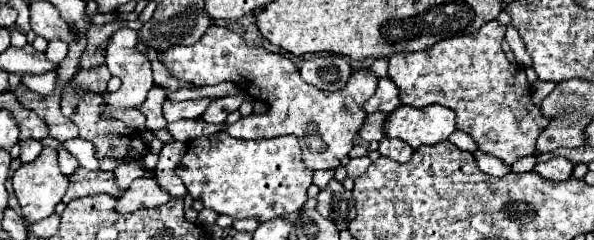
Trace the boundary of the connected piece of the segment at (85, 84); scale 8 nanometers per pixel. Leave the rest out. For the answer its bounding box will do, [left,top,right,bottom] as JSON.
[71,65,111,93]

